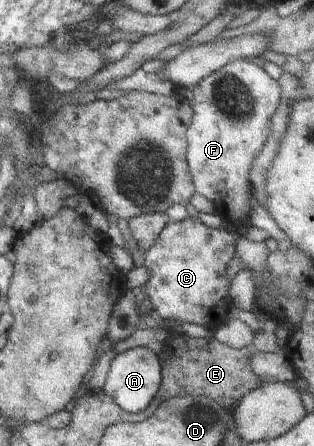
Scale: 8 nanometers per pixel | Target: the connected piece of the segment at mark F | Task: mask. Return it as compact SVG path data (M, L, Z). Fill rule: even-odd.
M239 58L226 63L222 68L204 77L188 94L193 115L186 131L188 168L195 191L210 199L217 206L217 215L227 219L235 227L249 220L249 196L255 183L252 176L253 160L269 131L269 119L279 105L281 89L274 80L249 58Z

